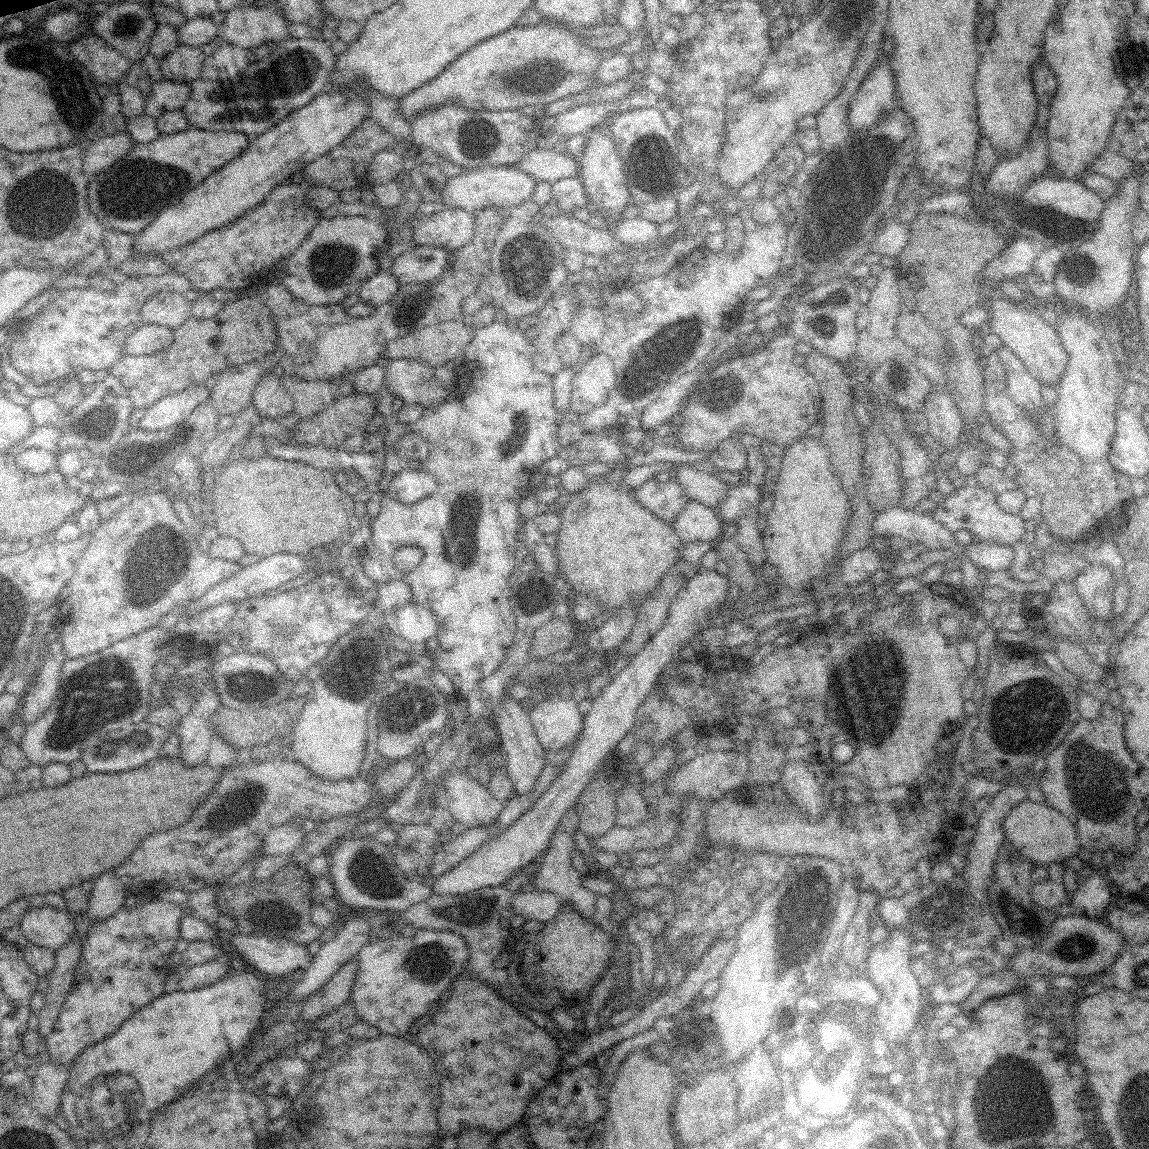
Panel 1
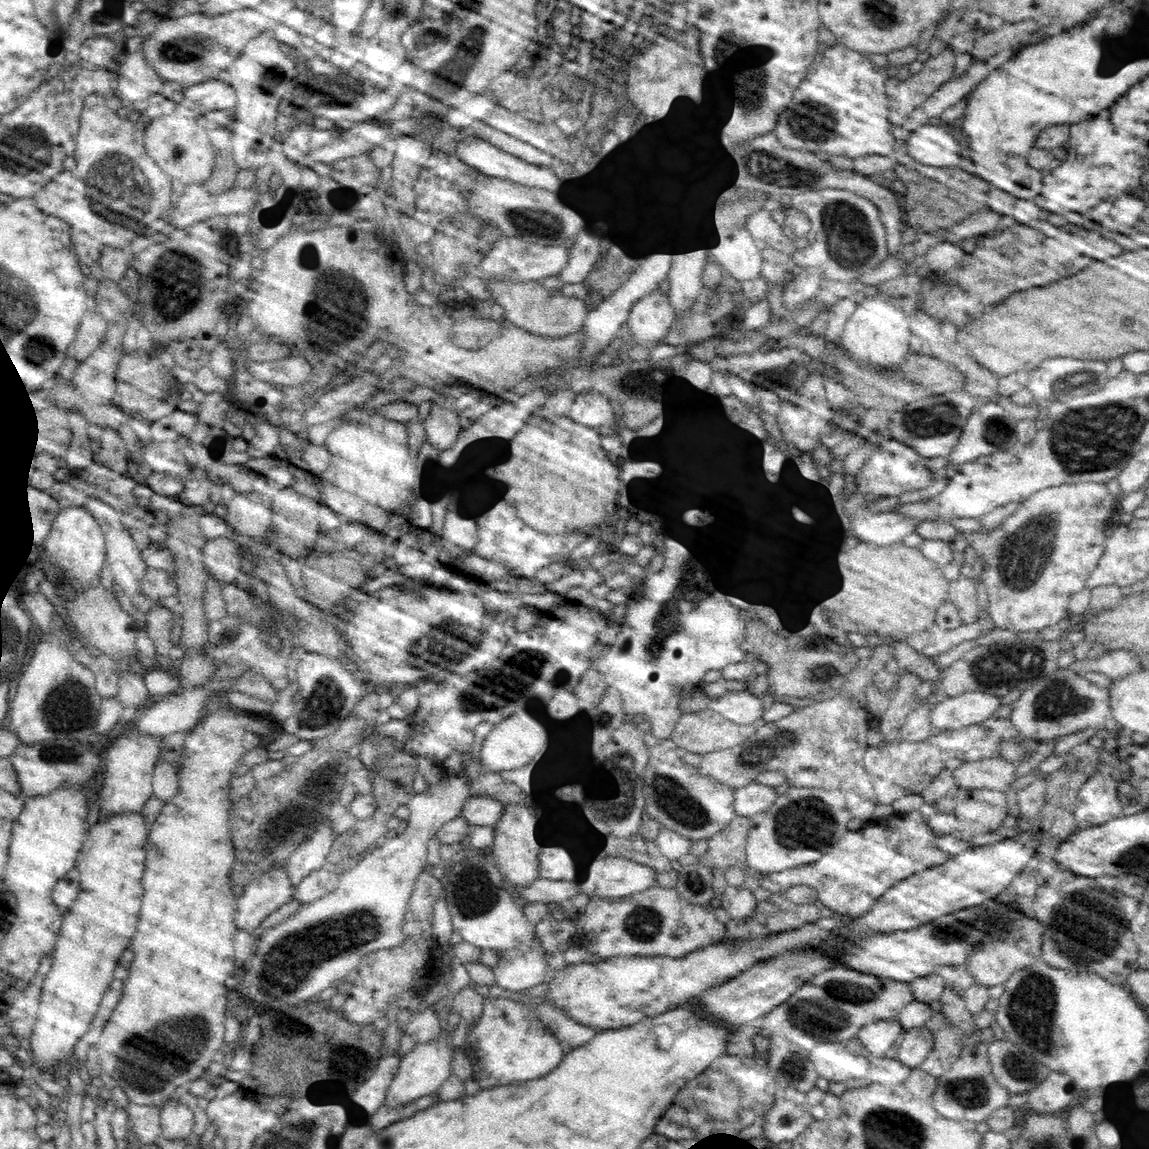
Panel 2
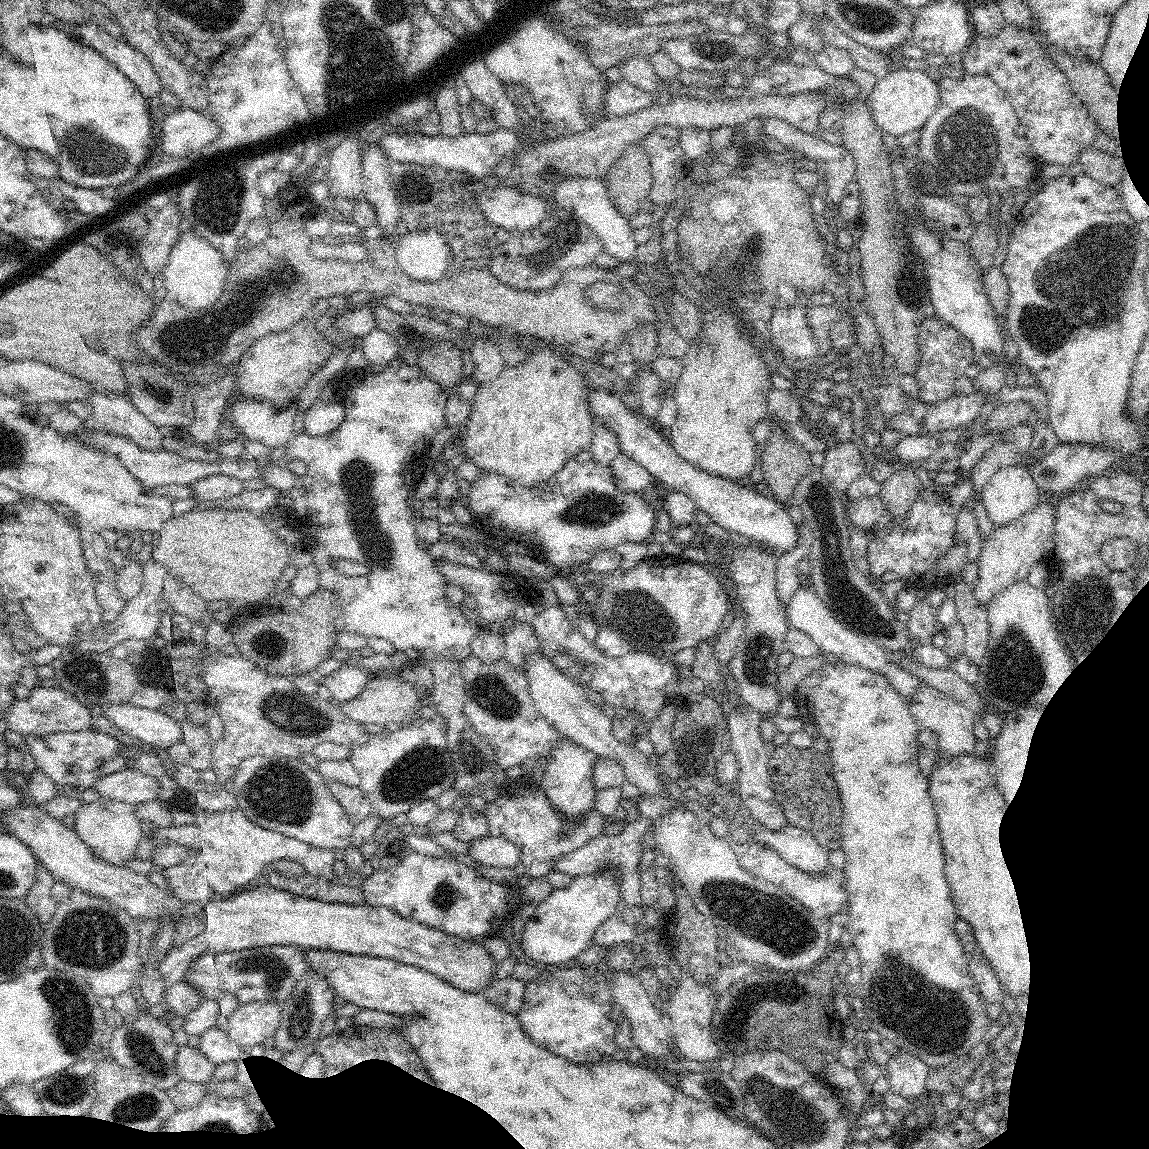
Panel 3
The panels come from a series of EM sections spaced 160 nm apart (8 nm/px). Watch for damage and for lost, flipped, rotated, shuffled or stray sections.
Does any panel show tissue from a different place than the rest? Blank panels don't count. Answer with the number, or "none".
none

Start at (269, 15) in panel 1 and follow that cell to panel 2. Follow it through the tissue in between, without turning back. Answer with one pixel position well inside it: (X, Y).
(832, 1063)

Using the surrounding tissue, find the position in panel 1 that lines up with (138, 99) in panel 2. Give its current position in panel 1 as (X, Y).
(1096, 893)

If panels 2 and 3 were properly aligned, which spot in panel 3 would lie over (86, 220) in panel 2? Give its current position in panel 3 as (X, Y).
(995, 193)

